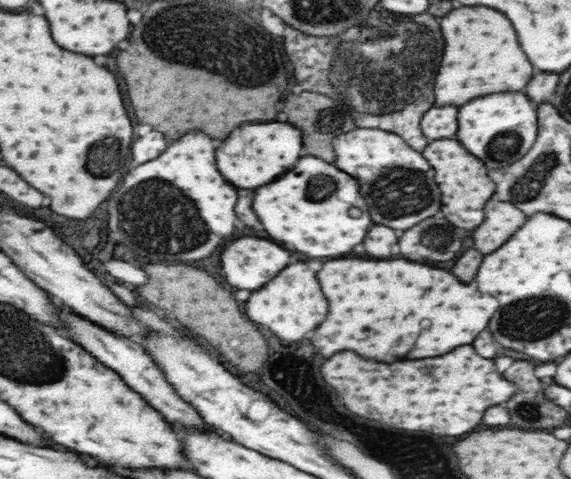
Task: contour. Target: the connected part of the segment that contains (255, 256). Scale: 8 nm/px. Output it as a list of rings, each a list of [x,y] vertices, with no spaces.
[[[247,236],[247,238],[237,238],[237,240],[227,242],[227,246],[223,246],[223,250],[219,254],[219,260],[221,260],[223,278],[229,286],[233,286],[237,290],[245,290],[245,288],[257,290],[291,262],[291,254],[267,240]]]

